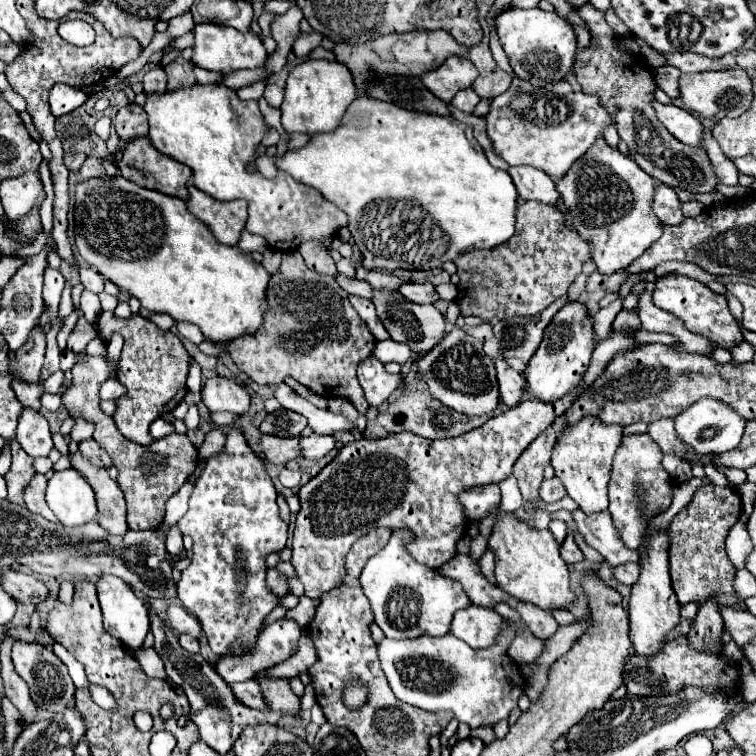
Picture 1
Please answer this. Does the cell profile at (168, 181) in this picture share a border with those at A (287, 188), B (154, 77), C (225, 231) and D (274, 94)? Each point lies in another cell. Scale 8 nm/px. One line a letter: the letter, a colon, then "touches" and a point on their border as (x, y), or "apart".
A: touches (171, 157)
B: apart
C: touches (188, 190)
D: apart

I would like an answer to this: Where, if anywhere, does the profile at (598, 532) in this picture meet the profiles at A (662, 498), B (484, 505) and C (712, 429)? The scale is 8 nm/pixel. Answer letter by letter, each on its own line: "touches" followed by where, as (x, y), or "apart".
A: touches (619, 533)
B: apart
C: apart

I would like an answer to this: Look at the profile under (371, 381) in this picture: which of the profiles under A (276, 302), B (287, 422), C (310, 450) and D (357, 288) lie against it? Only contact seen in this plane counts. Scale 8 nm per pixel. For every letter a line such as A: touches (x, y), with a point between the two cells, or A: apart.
A: touches (359, 381)
B: apart
C: apart
D: apart

